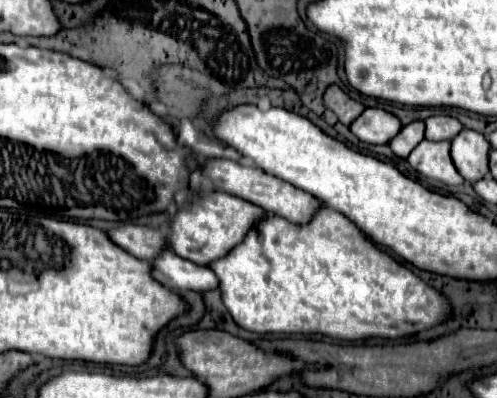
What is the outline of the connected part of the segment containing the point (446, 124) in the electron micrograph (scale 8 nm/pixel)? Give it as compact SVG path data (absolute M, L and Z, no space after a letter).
M431 116L425 120L425 124L427 124L425 130L427 140L451 140L463 128L463 124L451 116Z

